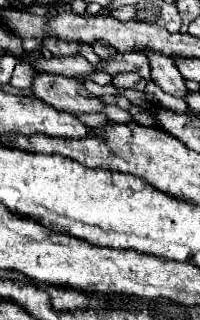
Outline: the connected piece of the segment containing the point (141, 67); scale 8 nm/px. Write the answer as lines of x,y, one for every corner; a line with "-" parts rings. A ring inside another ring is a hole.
128,51
128,53
116,53
116,55
112,55
112,57
108,57
108,59
102,59
102,63
104,63
104,73
108,73
108,75
118,75
118,73
126,73
126,71
136,71
136,73
140,73
144,79
148,79
150,77
150,65
148,65
148,59
142,55
142,53
132,53
132,51

